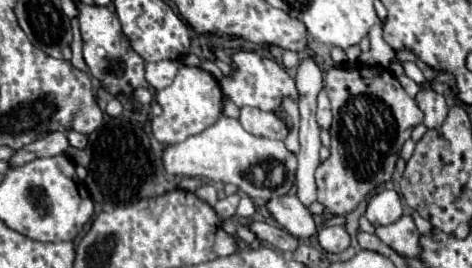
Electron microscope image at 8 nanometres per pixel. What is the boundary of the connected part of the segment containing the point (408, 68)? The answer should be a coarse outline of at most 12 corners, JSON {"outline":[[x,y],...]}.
{"outline":[[403,62],[405,74],[416,83],[430,87],[422,71],[412,62]]}

